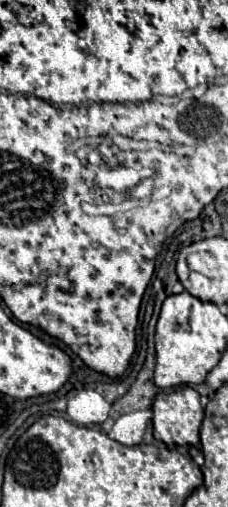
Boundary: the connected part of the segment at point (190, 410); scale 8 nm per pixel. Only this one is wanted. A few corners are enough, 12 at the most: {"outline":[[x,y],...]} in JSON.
{"outline":[[193,387],[159,391],[153,437],[197,445],[203,407]]}

